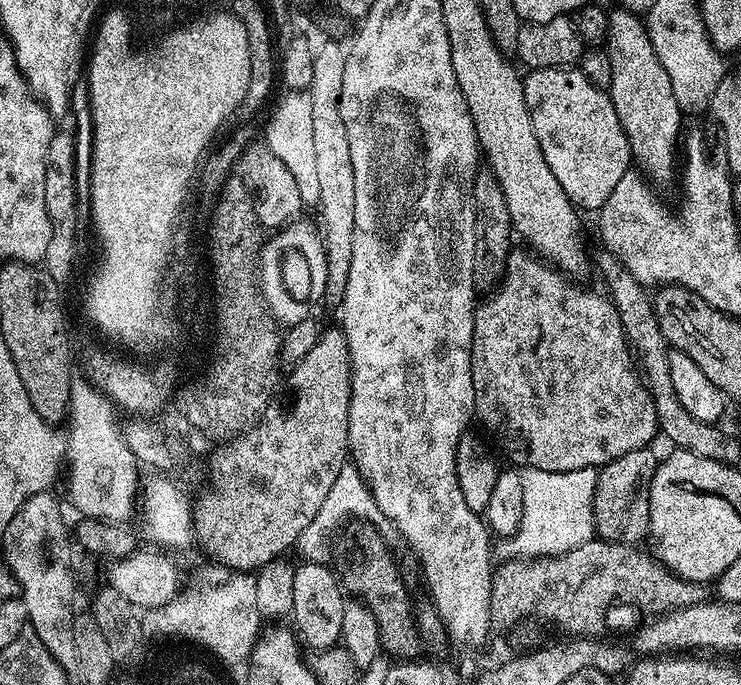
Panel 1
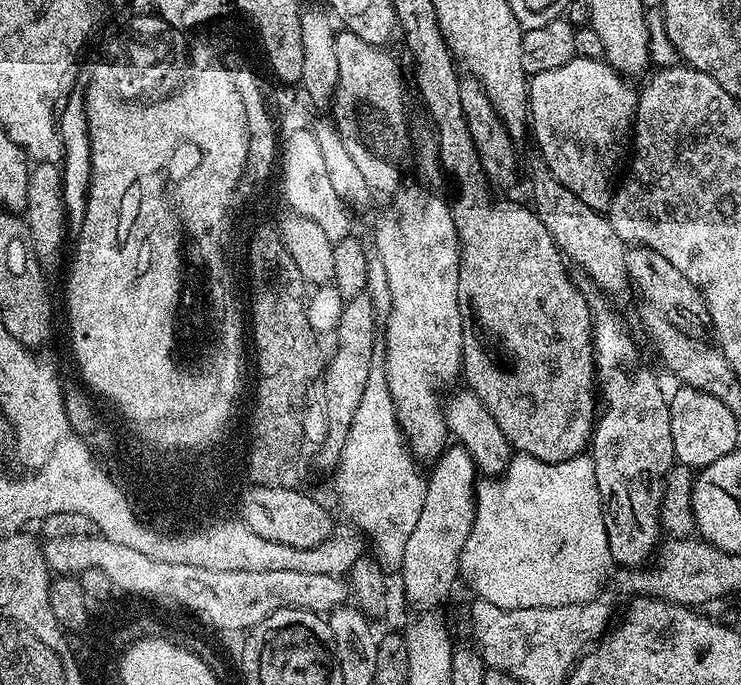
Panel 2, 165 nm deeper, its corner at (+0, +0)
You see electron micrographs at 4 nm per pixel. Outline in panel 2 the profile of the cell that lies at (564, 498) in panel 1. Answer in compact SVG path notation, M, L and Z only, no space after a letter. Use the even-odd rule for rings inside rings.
M516 454L511 457L510 463L504 469L499 479L484 478L476 485L476 517L474 526L470 530L470 538L466 538L464 549L460 555L460 571L463 579L468 579L470 587L476 591L475 595L481 600L490 602L506 610L526 610L527 608L553 608L567 604L586 604L597 599L600 592L600 583L610 567L606 526L604 525L603 506L600 504L598 482L594 474L594 462L591 455L581 454L572 460L551 464L533 456Z

